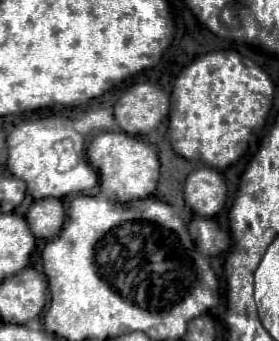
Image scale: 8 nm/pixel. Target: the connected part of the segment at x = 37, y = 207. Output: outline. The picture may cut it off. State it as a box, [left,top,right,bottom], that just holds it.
[26,199,64,239]

